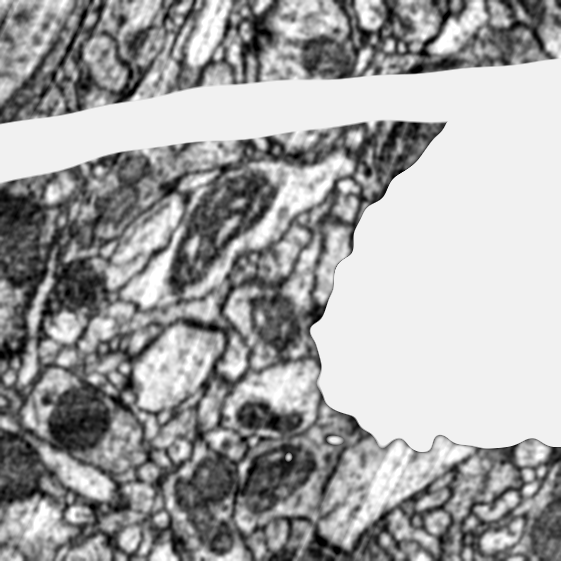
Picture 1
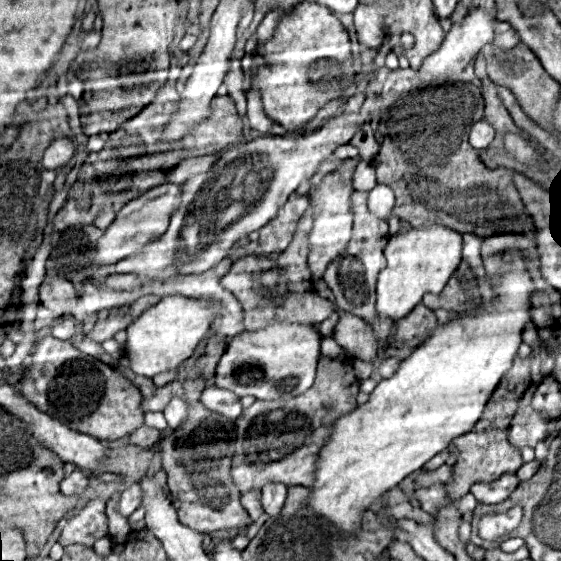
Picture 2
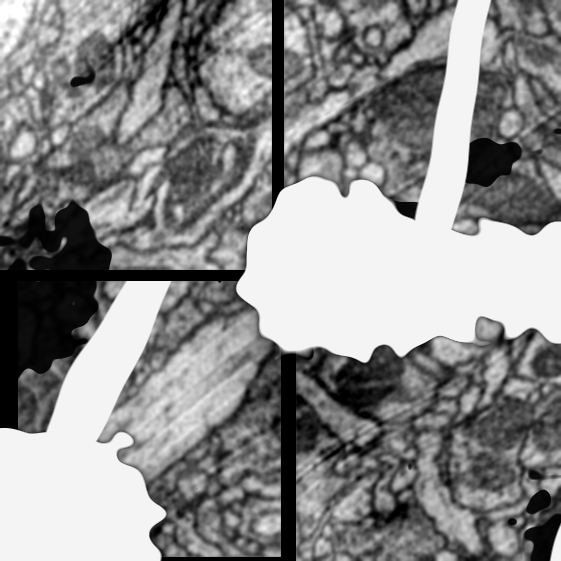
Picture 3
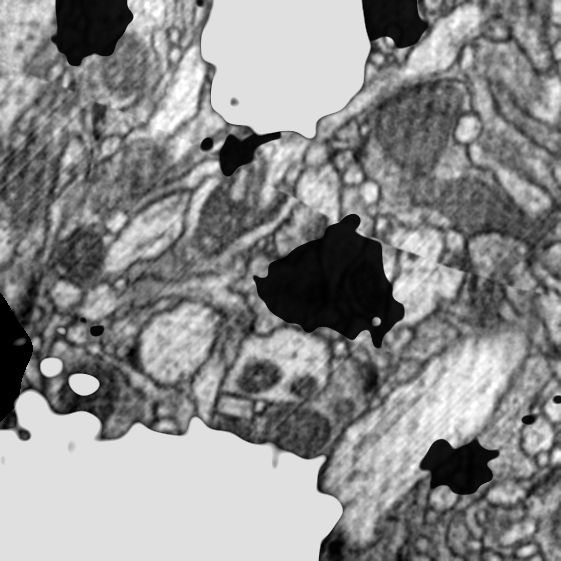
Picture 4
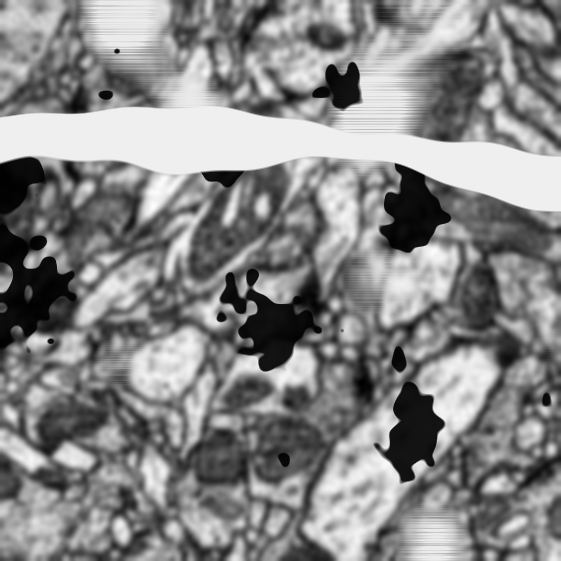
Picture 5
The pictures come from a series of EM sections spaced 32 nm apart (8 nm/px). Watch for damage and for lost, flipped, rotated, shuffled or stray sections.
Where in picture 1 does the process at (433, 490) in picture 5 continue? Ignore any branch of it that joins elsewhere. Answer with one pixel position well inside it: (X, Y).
(436, 522)

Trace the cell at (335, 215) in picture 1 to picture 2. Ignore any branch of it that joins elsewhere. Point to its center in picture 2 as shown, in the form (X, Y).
(346, 169)

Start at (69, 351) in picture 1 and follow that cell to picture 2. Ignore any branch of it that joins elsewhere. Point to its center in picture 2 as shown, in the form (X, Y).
(64, 330)

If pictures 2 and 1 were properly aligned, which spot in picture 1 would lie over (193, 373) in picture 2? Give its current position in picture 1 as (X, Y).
(197, 413)

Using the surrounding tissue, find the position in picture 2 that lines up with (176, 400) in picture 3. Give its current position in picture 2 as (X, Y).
(412, 409)

